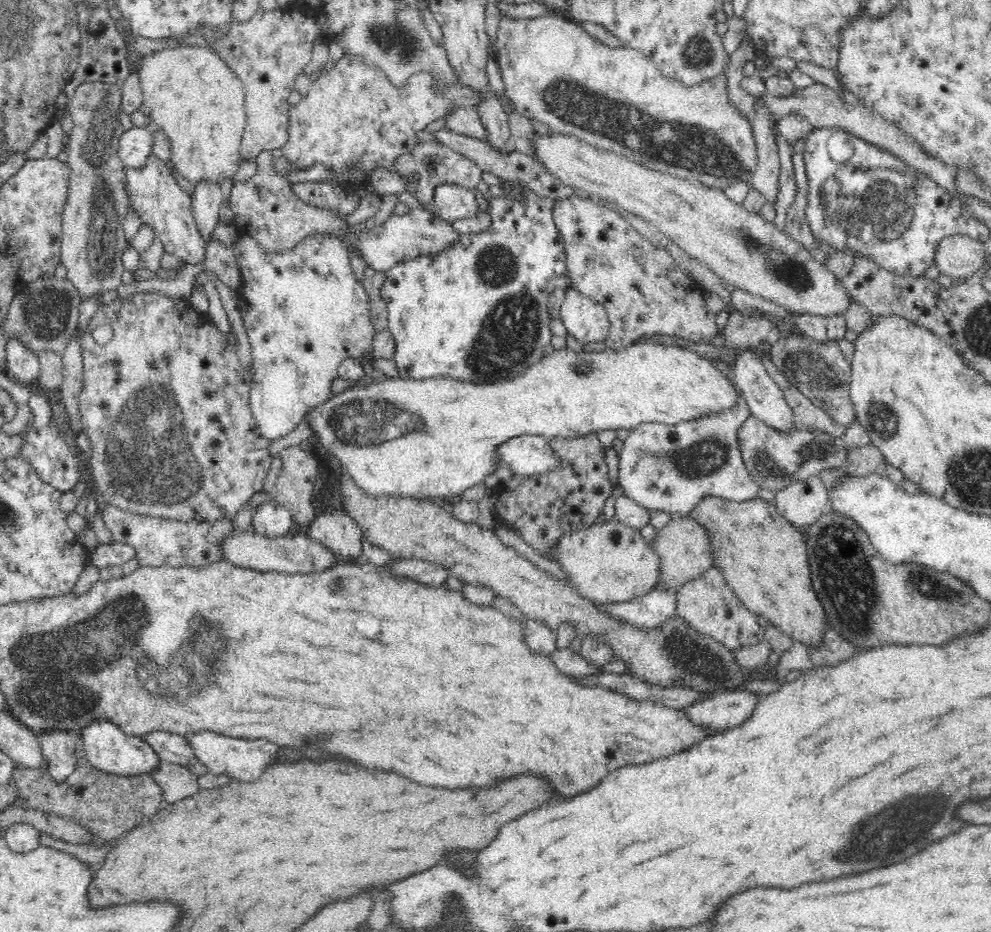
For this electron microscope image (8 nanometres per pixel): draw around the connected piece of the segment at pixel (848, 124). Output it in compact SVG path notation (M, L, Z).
M814 82L812 86L798 90L791 97L778 97L767 93L759 97L765 97L766 105L768 105L772 117L778 122L786 115L801 114L811 119L814 128L841 128L842 131L848 131L850 135L860 136L866 142L891 152L901 160L902 164L913 166L920 173L930 177L937 185L944 187L951 195L956 194L958 168L948 167L938 159L924 153L924 151L920 150L920 145L916 143L916 139L904 134L904 131L886 121L882 116L878 116L876 112L870 112L858 103L844 104L838 93L828 86Z

